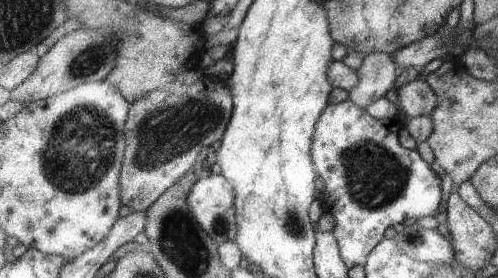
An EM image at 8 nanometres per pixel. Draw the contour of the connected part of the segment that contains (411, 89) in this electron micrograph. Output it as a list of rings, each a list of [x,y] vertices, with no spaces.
[[[419,78],[396,89],[398,101],[411,119],[431,117],[438,107],[438,96],[426,78]]]

